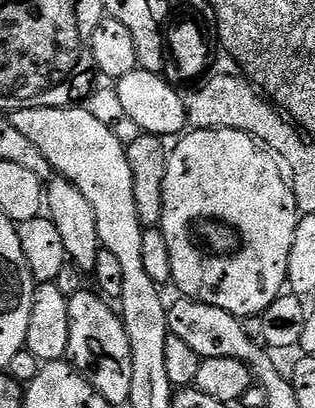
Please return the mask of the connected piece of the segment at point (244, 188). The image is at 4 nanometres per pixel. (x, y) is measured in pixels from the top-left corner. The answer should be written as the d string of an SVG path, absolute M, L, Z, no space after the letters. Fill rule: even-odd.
M198 127L184 133L172 145L167 162L167 174L163 178L163 218L160 222L161 233L167 238L167 250L171 250L171 274L172 283L182 297L207 306L219 306L219 310L227 310L232 316L244 318L247 316L260 316L282 295L289 275L289 255L291 254L291 242L295 238L295 230L299 219L297 199L293 193L292 183L287 179L282 165L275 159L272 151L266 150L254 137L240 132L238 128L211 128Z

